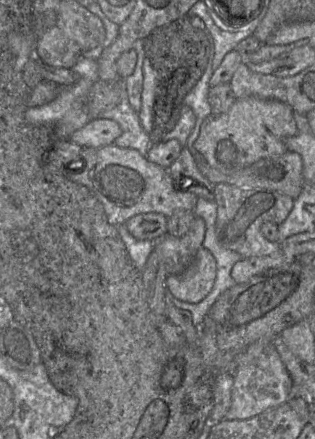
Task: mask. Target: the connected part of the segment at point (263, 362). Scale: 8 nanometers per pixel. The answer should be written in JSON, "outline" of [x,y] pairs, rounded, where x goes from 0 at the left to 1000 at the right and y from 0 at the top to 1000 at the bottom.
{"outline":[[[867,784],[743,850],[733,927],[721,957],[778,957],[908,918],[930,900],[930,863]]]}

